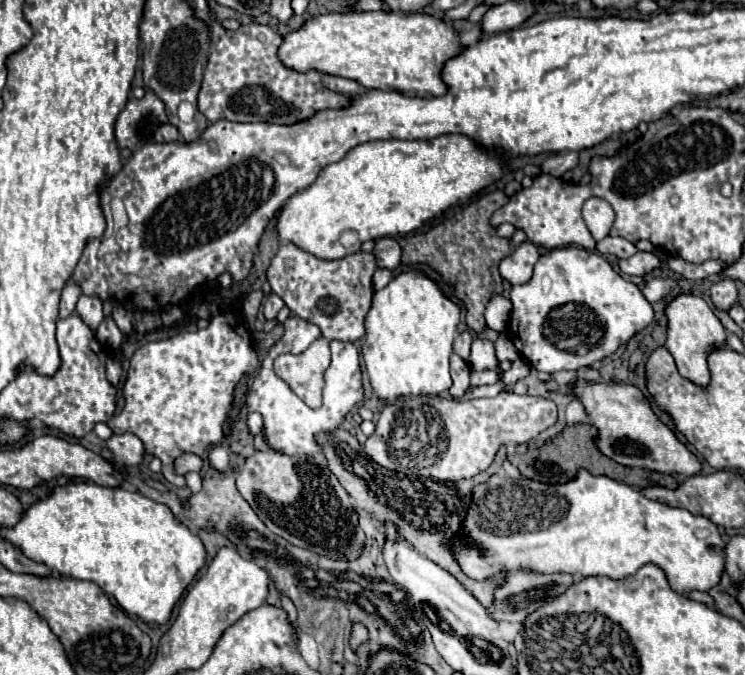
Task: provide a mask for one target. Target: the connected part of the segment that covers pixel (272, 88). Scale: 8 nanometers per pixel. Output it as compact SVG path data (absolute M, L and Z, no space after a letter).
M247 24L239 30L225 32L223 38L215 44L209 64L205 68L205 78L199 92L199 112L211 124L213 120L231 120L231 122L275 122L275 124L295 124L297 120L309 118L317 110L339 108L349 102L347 96L329 92L321 84L319 72L295 72L285 68L277 58L277 48L281 44L281 36L275 34L273 28L263 24Z

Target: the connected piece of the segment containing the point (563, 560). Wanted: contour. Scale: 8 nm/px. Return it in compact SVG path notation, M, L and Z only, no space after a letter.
M579 470L577 476L565 484L543 484L531 478L499 478L497 474L485 484L475 484L467 516L447 548L453 552L461 572L473 580L491 580L515 570L537 574L557 572L571 574L573 578L607 576L611 580L623 580L633 576L643 564L653 562L667 574L671 588L679 594L691 590L707 592L719 582L725 564L725 542L711 520L649 500L627 484L615 482L607 476L593 476L587 470Z

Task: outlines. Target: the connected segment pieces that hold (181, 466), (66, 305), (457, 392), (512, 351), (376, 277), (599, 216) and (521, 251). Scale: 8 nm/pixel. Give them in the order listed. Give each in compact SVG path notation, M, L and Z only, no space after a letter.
M183 454L175 460L175 474L187 474L187 472L199 472L203 466L203 460L195 454Z
M67 282L63 292L61 292L61 302L59 302L59 318L67 318L73 314L73 308L75 308L75 302L77 298L81 296L81 290L77 288L77 284L73 282Z
M457 354L451 356L451 378L453 378L453 386L449 388L451 396L463 396L463 392L469 388L469 364L459 358Z
M499 334L497 342L495 342L495 352L497 352L497 360L499 360L499 362L503 362L503 360L515 362L515 360L519 358L517 348L513 346L513 342L509 340L507 334Z
M377 268L373 274L373 288L383 288L385 284L389 284L389 280L393 278L391 270L387 268Z
M587 200L583 206L583 218L585 224L589 228L589 232L593 234L593 238L599 242L609 234L609 228L613 224L613 210L605 200Z
M523 242L513 250L513 254L505 256L499 262L499 272L513 286L525 284L531 278L533 266L537 260L539 260L539 248L533 242Z

